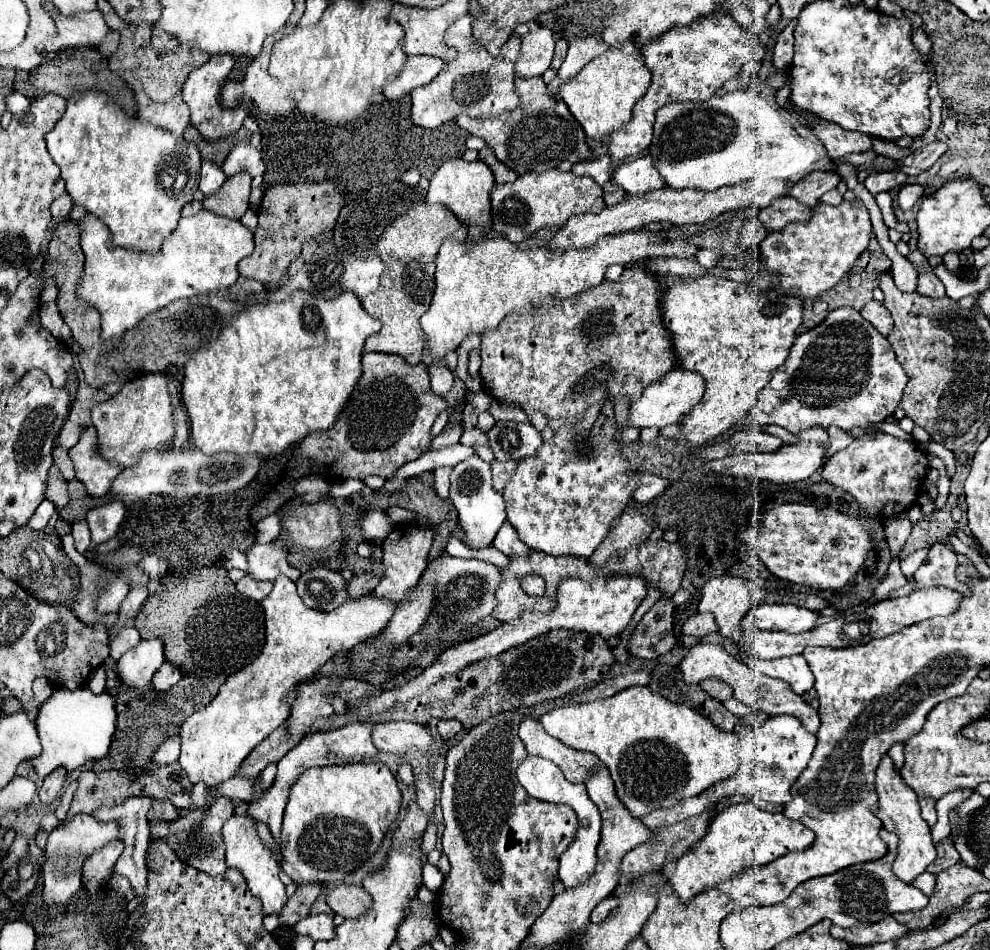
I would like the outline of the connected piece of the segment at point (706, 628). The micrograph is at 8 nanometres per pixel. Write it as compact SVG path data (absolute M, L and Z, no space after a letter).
M696 614L684 622L682 632L696 636L696 638L704 638L708 634L718 632L718 626L716 626L716 620L712 614Z

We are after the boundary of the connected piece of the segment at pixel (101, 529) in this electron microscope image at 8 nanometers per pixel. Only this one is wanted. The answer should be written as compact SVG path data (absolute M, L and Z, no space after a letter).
M114 500L110 504L104 504L104 506L88 512L86 522L88 522L90 534L92 534L92 542L90 542L88 552L94 552L96 546L110 540L118 532L120 524L124 520L124 514L126 514L126 508L120 500Z

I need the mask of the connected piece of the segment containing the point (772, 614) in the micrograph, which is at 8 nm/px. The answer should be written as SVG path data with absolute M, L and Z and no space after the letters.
M774 604L774 606L756 606L750 610L744 620L744 630L782 630L802 634L812 630L818 624L820 614L798 608L794 604Z

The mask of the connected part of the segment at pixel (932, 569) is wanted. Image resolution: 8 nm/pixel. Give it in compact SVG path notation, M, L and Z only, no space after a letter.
M938 540L932 544L924 564L914 572L914 578L918 586L945 586L963 595L970 594L967 586L958 581L954 570L956 552L952 552L944 540Z

